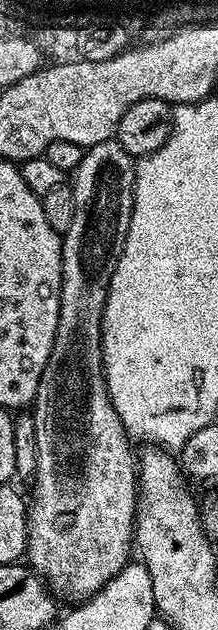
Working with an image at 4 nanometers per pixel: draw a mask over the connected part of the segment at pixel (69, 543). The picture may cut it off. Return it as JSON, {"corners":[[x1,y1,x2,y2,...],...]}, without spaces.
{"corners":[[117,139,104,140,95,147,88,149,83,158,83,162,72,173,71,187,75,194,75,218,71,222,71,230,63,233,61,241,61,261,63,262,63,282,61,283,61,306,59,310,59,330,55,332,55,346,51,352,51,358,43,372,43,378,39,382,37,396,31,405,33,421,35,422,35,446,39,450,39,462,37,463,37,474,31,481,33,487,33,500,28,501,29,510,29,546,27,549,27,564,32,568,42,580,49,586,49,591,62,601,84,602,90,600,111,578,115,578,125,565,130,563,132,553,135,548,135,521,137,518,137,502,139,499,139,464,135,459,135,452,132,452,131,441,125,432,125,427,121,425,120,418,117,417,115,406,109,397,109,391,105,385,105,366,101,362,101,319,103,310,107,302,109,293,109,283,115,274,115,266,123,254,123,246,127,242,127,230,131,222,133,213,133,191,137,181,137,166,135,157]]}

